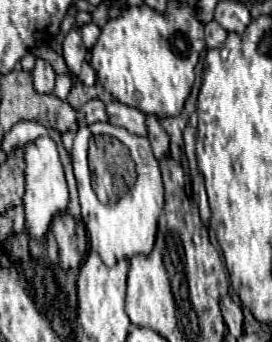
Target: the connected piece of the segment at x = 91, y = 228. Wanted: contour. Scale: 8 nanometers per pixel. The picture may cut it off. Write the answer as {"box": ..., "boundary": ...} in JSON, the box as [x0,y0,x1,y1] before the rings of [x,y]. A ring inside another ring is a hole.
{"box":[72,122,164,266],"boundary":[[[110,122],[92,124],[92,126],[86,126],[86,128],[80,128],[78,134],[76,134],[74,148],[72,148],[72,166],[74,166],[74,176],[76,176],[76,182],[78,182],[82,220],[86,224],[86,232],[90,236],[90,244],[92,244],[92,248],[96,248],[96,252],[102,258],[102,262],[106,266],[112,266],[112,264],[116,264],[118,258],[132,258],[136,254],[148,256],[152,252],[152,248],[154,248],[158,216],[160,216],[160,212],[164,208],[164,188],[162,188],[160,168],[158,168],[158,160],[152,154],[150,142],[144,136],[132,136],[124,128],[112,126]],[[96,134],[106,134],[106,136],[118,138],[122,144],[126,144],[130,148],[132,160],[136,162],[138,180],[136,180],[134,188],[128,190],[116,202],[116,206],[102,204],[96,198],[96,194],[94,194],[94,190],[90,186],[90,168],[86,166],[86,152],[88,152],[90,138],[96,136]]]}

